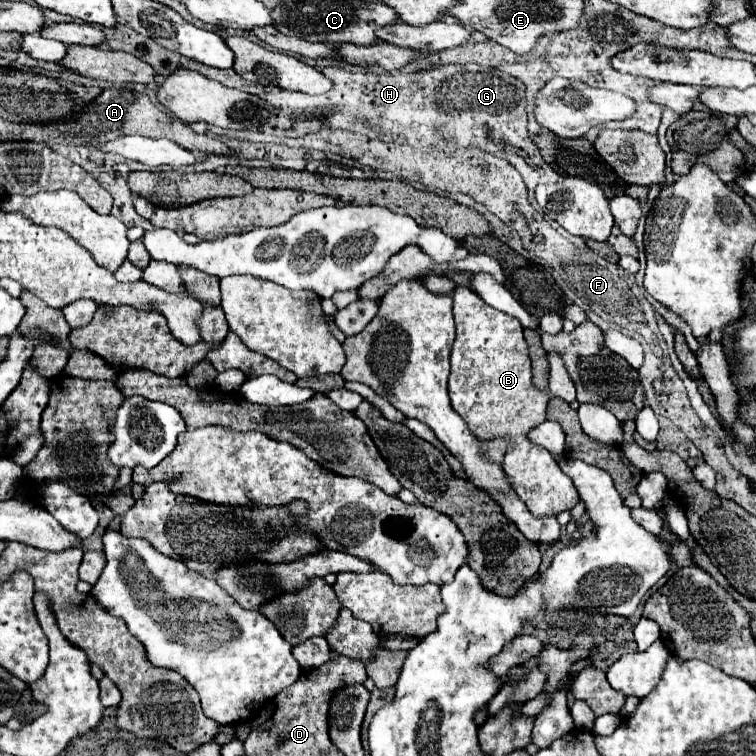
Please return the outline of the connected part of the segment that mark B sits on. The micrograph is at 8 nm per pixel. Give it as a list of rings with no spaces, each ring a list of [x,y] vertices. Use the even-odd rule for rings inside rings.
[[[483,302],[469,308],[471,310],[455,312],[457,338],[451,350],[449,374],[449,398],[453,410],[465,418],[471,432],[479,440],[503,438],[507,442],[503,470],[511,478],[519,498],[535,516],[571,510],[579,502],[579,494],[571,478],[561,472],[559,464],[545,448],[533,444],[527,438],[527,434],[545,420],[551,396],[561,396],[565,402],[575,400],[575,386],[567,376],[563,360],[555,352],[547,354],[552,365],[551,380],[547,390],[539,390],[531,382],[529,354],[519,320]]]

